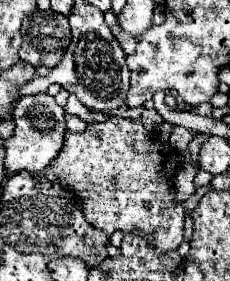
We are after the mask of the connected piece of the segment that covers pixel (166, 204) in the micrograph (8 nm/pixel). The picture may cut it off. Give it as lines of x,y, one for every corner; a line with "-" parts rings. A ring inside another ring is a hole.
113,116
105,122
93,122
85,132
65,132
61,154
45,174
37,176
41,182
59,182
63,188
75,192
85,220
111,236
115,230
131,232
135,236
151,238
157,252
177,250
183,242
183,202
175,198
173,176
181,160
169,142
161,142
157,132
149,132
141,120
125,120

